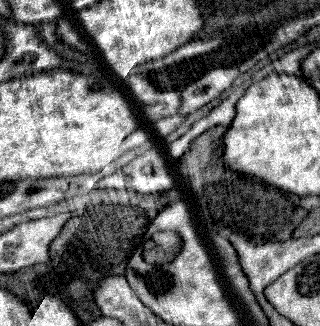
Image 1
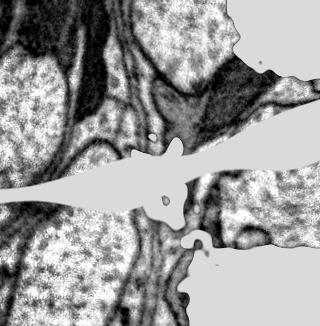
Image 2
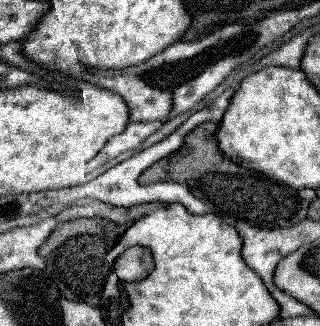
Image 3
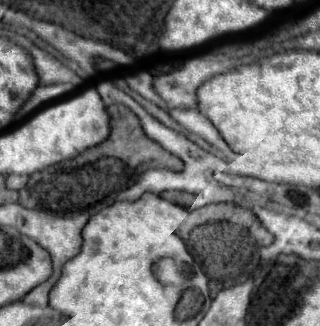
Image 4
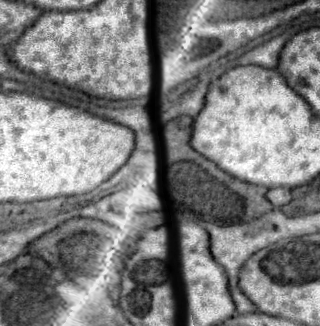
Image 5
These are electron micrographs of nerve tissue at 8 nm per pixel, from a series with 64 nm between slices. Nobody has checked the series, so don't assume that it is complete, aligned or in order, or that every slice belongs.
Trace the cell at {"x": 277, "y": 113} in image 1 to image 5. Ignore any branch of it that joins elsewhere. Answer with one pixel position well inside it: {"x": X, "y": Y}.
{"x": 254, "y": 125}

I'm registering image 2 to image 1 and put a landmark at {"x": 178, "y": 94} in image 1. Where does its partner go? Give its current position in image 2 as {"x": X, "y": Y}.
{"x": 109, "y": 88}

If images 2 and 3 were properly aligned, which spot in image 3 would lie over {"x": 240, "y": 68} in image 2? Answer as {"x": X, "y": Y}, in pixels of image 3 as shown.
{"x": 270, "y": 189}

